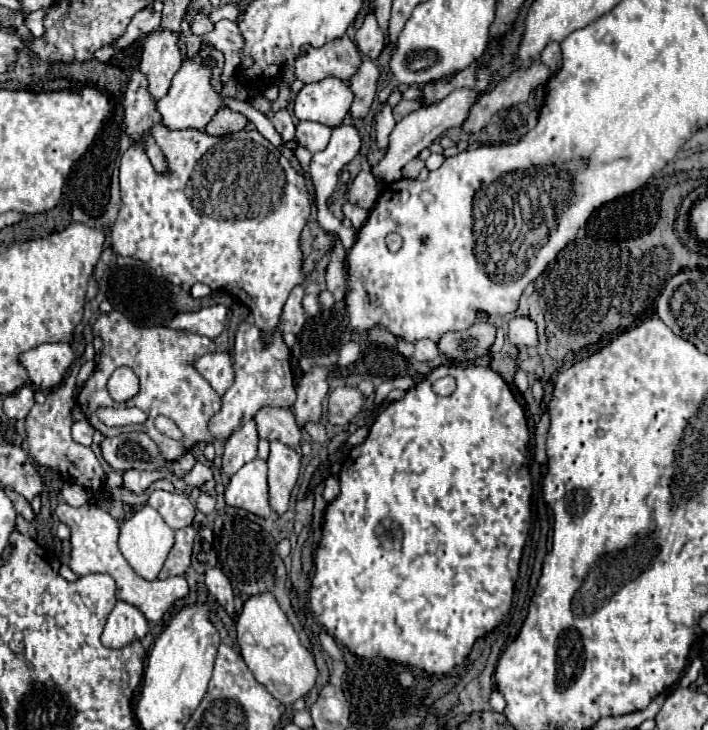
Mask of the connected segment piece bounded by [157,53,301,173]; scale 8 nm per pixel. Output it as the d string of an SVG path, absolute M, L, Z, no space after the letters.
M195 53L193 57L189 57L189 59L183 61L181 69L179 69L177 75L173 77L173 83L171 83L169 93L167 93L163 99L159 99L159 103L157 103L157 111L159 111L161 117L163 117L161 123L163 123L167 129L171 129L171 131L173 131L173 129L197 129L197 131L205 131L207 123L211 121L211 117L215 117L215 113L217 113L219 109L229 108L245 115L245 117L256 126L259 133L261 133L271 145L279 147L279 149L283 151L283 155L291 161L291 165L301 173L301 167L299 167L293 151L289 151L289 149L283 147L283 139L279 137L279 133L275 131L275 127L273 127L271 120L267 116L257 111L248 102L235 101L233 97L225 97L223 93L217 93L217 91L213 89L211 79L213 79L213 69L215 69L215 65L217 65L217 59L215 59L215 57L211 57L211 55L209 55L209 57L201 57L199 53Z

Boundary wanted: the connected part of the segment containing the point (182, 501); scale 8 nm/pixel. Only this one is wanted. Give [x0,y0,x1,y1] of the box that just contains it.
[149,491,195,529]

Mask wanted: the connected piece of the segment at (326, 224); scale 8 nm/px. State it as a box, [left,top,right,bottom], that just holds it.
[311,125,361,265]

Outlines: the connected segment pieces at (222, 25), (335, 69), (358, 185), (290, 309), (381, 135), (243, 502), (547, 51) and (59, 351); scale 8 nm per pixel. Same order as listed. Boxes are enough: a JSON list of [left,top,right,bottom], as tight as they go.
[[205,19,243,86],[293,37,361,85],[349,171,379,209],[283,287,307,333],[375,105,393,149],[225,459,269,517],[541,43,561,71],[19,343,73,389]]

